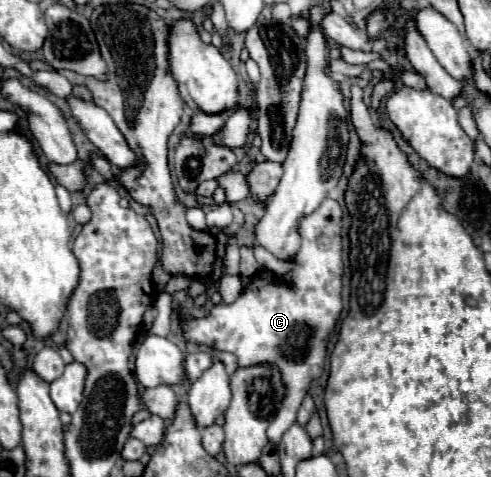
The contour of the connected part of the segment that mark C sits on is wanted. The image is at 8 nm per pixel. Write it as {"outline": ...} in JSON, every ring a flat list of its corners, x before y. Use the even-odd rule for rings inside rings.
{"outline":[[327,196,321,206,299,224,301,248,291,258,291,262,295,262,291,280,283,280,275,272,263,268,249,280,233,304,217,304,205,318,191,320,183,326,187,340,235,354,241,368,273,364,281,372,285,398,267,430,269,442,273,444,279,444,283,432,295,422,303,396,307,394,311,382,321,376,327,354,327,338,335,330,343,310,341,228,343,210,337,200]]}

